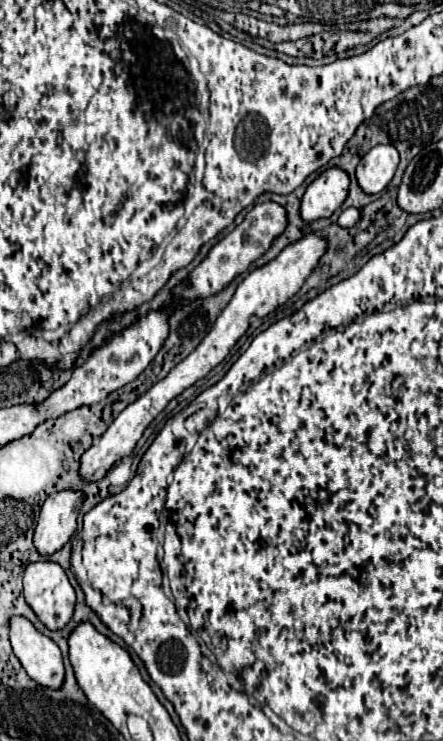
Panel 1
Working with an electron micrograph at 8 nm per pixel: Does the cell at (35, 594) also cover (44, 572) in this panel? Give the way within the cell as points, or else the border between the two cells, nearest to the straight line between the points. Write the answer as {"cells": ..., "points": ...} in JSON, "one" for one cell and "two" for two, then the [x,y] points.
{"cells":"one","points":[[34,583]]}

